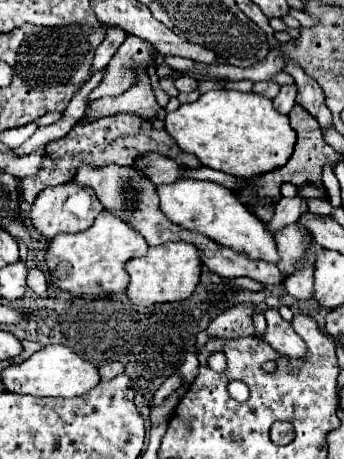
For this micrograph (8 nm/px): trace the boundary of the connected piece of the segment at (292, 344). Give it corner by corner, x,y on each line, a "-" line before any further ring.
267,309
265,319
267,319
267,329
263,341
267,341
277,353
285,357
303,357
307,353
305,341
293,331
291,323
287,323
277,309

